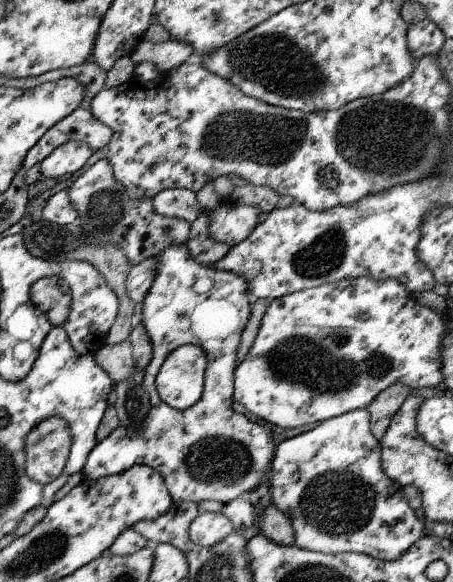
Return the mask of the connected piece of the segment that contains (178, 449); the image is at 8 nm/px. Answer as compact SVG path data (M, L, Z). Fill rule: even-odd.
M186 243L172 245L156 258L157 275L144 297L142 307L142 323L145 324L153 346L153 355L145 368L142 382L144 390L149 394L151 408L136 431L120 427L99 441L96 448L88 454L82 474L84 477L104 479L135 465L148 465L162 474L174 503L192 501L196 506L200 502L208 501L228 503L260 484L271 468L276 451L271 432L260 424L254 426L254 422L250 422L244 414L236 414L232 410L232 392L235 392L234 368L237 367L240 338L251 318L254 298L250 296L250 285L246 278L201 265L191 257ZM185 344L202 347L209 363L205 370L201 397L188 409L180 410L166 404L159 397L155 380L167 356L175 348Z

